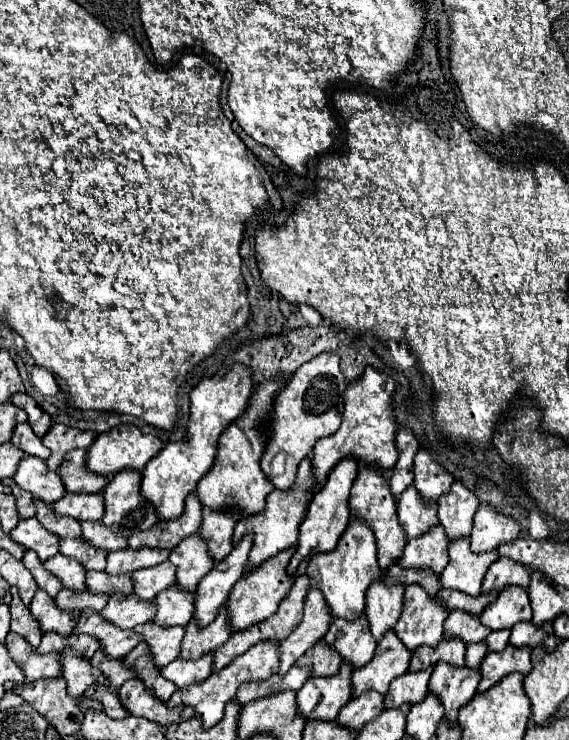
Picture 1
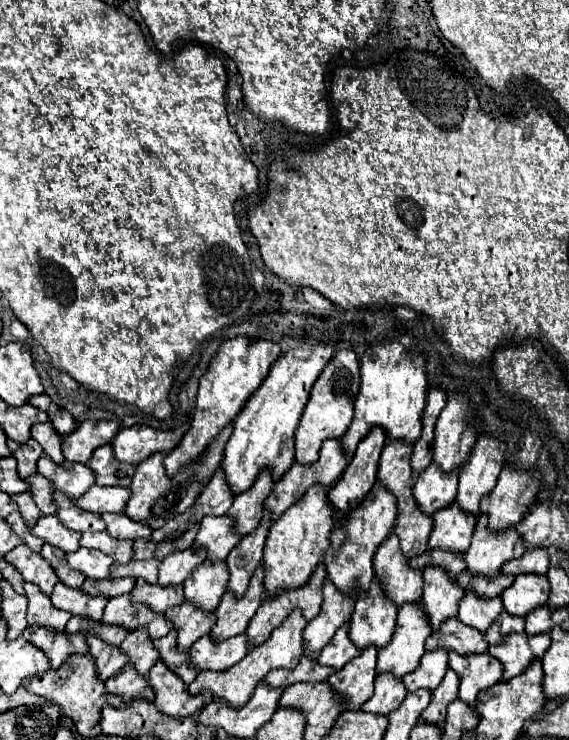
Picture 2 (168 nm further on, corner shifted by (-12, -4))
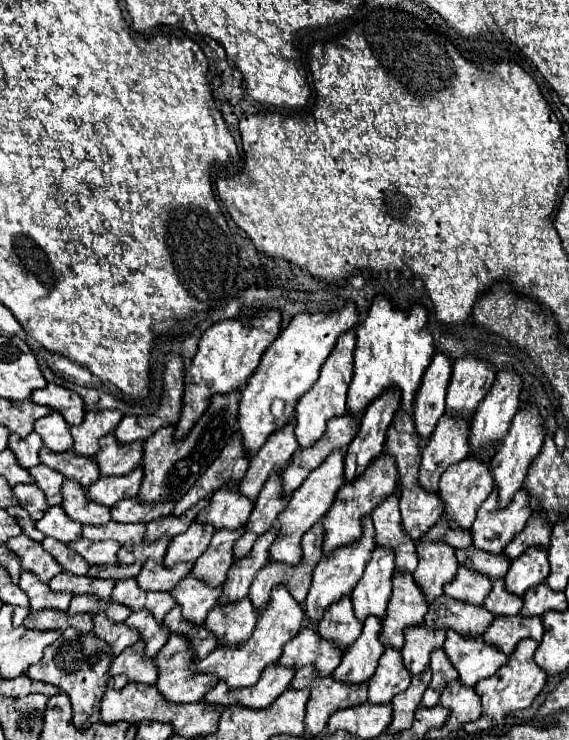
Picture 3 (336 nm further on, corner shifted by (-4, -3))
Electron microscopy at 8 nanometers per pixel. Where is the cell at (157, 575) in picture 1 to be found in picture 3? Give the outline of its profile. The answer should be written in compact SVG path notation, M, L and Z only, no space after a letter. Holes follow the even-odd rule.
M194 521L188 527L188 531L184 531L184 535L176 535L176 539L172 539L164 565L172 567L172 565L184 563L184 561L194 563L208 549L214 531L216 531L214 527L204 527L204 523Z

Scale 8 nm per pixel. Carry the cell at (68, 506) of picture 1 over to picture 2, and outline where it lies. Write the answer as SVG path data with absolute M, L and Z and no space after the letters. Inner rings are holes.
M92 486L84 496L80 496L76 500L76 506L80 510L92 512L92 514L104 514L104 512L120 512L124 510L124 504L128 502L128 488L120 488L120 486L112 486L112 488L104 488L104 486Z

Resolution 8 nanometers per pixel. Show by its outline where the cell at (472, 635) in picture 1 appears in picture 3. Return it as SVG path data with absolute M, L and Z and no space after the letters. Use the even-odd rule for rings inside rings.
M458 567L456 579L452 579L448 587L444 587L444 593L450 599L466 601L472 605L482 605L490 589L492 589L490 579L484 579L484 575L476 575L476 571L466 571L464 567Z

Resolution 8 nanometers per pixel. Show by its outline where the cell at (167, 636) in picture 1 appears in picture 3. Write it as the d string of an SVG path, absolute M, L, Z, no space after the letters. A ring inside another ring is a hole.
M188 573L176 585L176 591L172 591L172 597L182 607L182 617L200 625L204 623L204 617L208 615L208 611L216 605L220 597L220 587L212 587L196 579L192 573Z

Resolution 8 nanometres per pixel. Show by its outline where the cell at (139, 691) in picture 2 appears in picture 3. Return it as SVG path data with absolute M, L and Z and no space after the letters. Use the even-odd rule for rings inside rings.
M140 639L138 643L134 643L132 647L128 647L128 651L122 651L110 667L112 675L128 675L130 681L138 681L138 683L146 683L146 685L154 685L158 679L158 671L154 665L154 659L144 659L144 641Z

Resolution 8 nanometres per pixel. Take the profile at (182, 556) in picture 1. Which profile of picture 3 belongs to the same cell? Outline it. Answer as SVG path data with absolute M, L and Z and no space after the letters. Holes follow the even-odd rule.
M232 487L232 491L216 491L216 495L210 499L210 505L198 513L196 521L214 525L216 529L238 529L248 521L252 507L254 503L244 499L240 491Z

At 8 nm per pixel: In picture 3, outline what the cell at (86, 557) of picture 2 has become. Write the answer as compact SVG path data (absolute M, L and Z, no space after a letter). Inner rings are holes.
M76 539L68 543L68 547L80 553L90 565L116 563L116 553L120 549L120 545L112 541L88 541L88 539Z

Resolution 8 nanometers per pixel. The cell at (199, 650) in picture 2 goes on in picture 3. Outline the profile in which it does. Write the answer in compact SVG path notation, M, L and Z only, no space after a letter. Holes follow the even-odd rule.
M244 597L242 603L228 603L228 607L214 607L208 613L204 625L220 639L220 645L224 643L224 637L226 637L228 645L240 645L240 643L248 641L248 637L252 635L256 621L258 621L258 609L252 605L250 597Z

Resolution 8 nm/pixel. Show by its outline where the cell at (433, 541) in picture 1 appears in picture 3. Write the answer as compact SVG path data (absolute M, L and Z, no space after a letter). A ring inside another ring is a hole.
M466 457L444 471L438 495L444 501L444 513L450 515L450 519L462 529L470 529L478 507L492 493L492 489L494 483L488 463Z

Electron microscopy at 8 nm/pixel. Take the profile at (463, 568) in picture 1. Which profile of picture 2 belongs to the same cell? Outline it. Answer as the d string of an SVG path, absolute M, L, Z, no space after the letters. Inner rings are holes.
M480 514L472 534L472 544L468 552L464 552L464 560L466 560L466 570L472 576L496 578L502 564L520 558L526 548L514 528L506 532L488 532L486 524L488 516Z

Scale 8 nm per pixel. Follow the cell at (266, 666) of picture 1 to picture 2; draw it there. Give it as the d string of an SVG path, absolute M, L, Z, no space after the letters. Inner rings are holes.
M294 610L292 616L288 616L288 620L284 620L284 624L278 626L278 628L272 632L272 636L270 636L262 646L252 648L252 650L244 656L244 660L240 660L238 664L234 664L234 666L228 668L226 672L218 672L218 674L216 674L216 672L200 672L200 674L196 676L196 680L188 686L190 696L192 696L192 694L200 694L202 690L210 690L216 698L226 700L230 708L240 708L240 706L244 706L244 704L250 700L250 696L252 696L254 688L258 686L258 682L260 682L270 670L278 670L278 668L292 670L292 668L298 664L298 660L302 658L302 652L304 652L304 650L302 650L302 630L304 630L304 626L306 626L306 620L302 618L302 614L300 614L298 610Z

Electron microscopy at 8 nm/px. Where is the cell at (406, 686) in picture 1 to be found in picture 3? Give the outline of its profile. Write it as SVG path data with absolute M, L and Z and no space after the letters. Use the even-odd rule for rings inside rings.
M426 625L420 627L408 627L404 631L404 647L402 657L404 665L412 675L424 673L430 665L430 653L432 649L442 647L446 639L446 629L428 629Z

